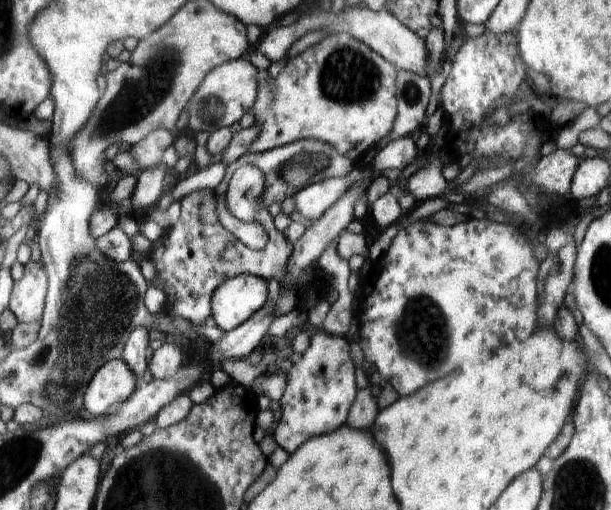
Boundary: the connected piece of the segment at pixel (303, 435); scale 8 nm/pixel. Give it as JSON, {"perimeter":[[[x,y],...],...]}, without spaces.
{"perimeter":[[[324,332],[310,337],[310,343],[299,362],[286,371],[286,388],[281,402],[281,421],[271,429],[278,446],[289,455],[310,438],[331,433],[344,426],[350,416],[354,396],[359,392],[354,382],[354,364],[344,338]]]}

